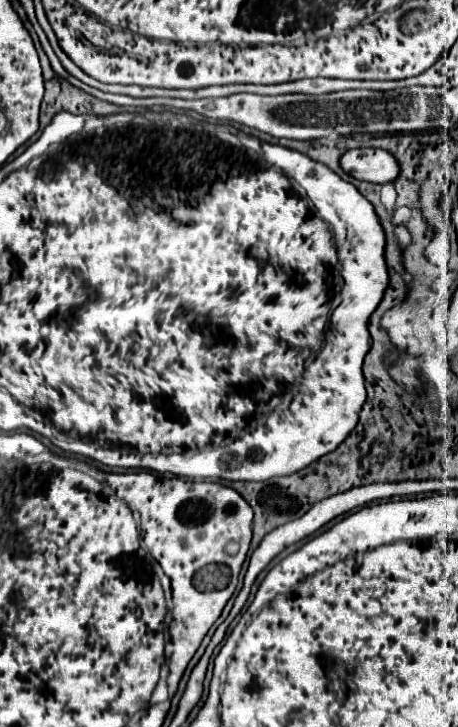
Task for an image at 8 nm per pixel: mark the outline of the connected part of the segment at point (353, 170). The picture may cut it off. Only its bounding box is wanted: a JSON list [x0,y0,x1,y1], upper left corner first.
[340,149,400,183]

